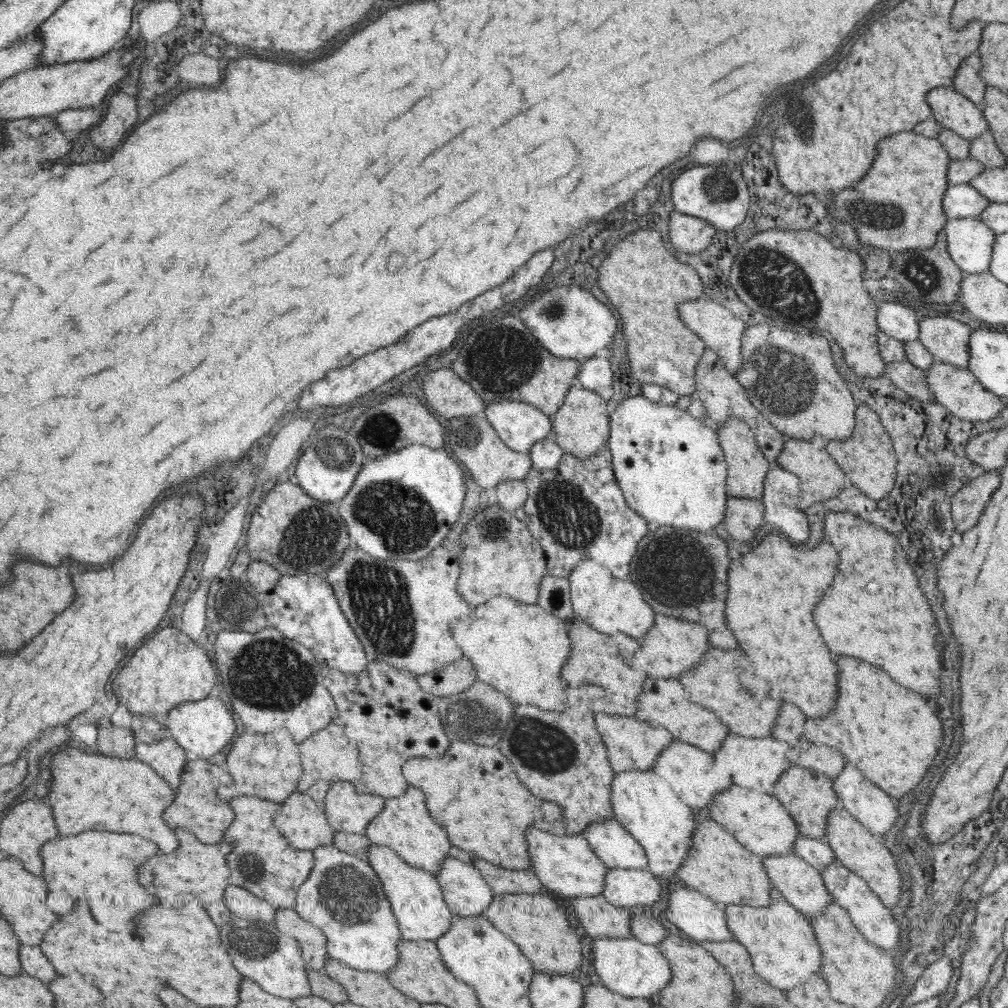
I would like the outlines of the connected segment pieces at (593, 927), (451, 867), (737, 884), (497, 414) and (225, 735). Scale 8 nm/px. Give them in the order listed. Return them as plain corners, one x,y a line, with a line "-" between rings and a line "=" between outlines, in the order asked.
603,894
572,897
570,901
575,918
593,940
633,938
630,926
632,908
613,906
=
448,856
434,877
447,908
456,916
481,916
493,902
490,885
471,863
=
707,816
697,818
690,850
676,874
679,883
701,892
721,906
768,907
771,904
772,883
762,858
742,846
730,831
=
522,401
486,402
486,408
484,408
483,412
490,425
495,428
502,443
516,452
530,453
532,446
552,436
553,433
551,417
531,404
=
214,687
206,698
196,702
182,702
162,719
169,730
169,736
186,751
188,758
212,759
213,755
222,752
230,744
230,740
235,738
236,724
233,715
218,694
218,689

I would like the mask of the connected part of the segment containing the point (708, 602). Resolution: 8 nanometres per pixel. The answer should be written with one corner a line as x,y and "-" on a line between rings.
652,526
648,534
640,540
638,548
631,560
631,580
642,593
644,600
652,607
655,614
690,620
704,625
708,629
710,646
732,650
736,648
736,638
726,626
726,594
728,594
728,568
730,556
728,545
718,536
708,536
706,532
690,529
679,529
668,526

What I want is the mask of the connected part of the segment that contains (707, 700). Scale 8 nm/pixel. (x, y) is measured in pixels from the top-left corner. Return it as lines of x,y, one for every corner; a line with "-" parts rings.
710,648
704,658
694,668
680,672
678,680
682,683
690,701
708,708
734,734
746,738
766,738
771,736
771,728
781,710
782,700
770,698
769,693
750,692
740,684
740,666
732,666
732,658
726,658
724,652

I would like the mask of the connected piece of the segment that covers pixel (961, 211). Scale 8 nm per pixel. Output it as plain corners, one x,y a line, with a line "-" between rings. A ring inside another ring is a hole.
950,184
942,196
944,215
948,219
976,219
984,212
989,200
968,184

